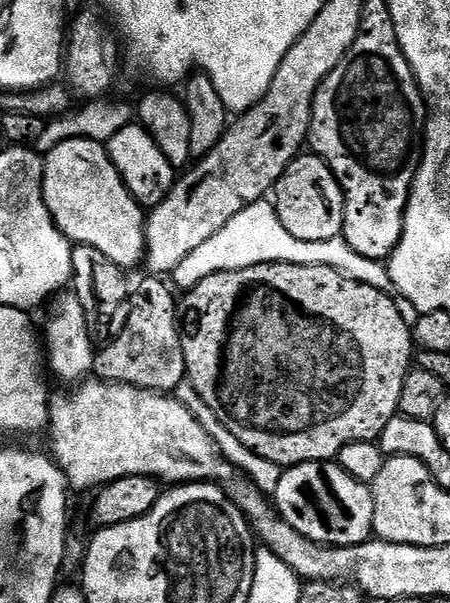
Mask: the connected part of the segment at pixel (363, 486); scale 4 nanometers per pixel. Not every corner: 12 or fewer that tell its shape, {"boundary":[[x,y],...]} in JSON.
{"boundary":[[334,461],[291,465],[277,516],[318,545],[359,545],[374,494]]}

